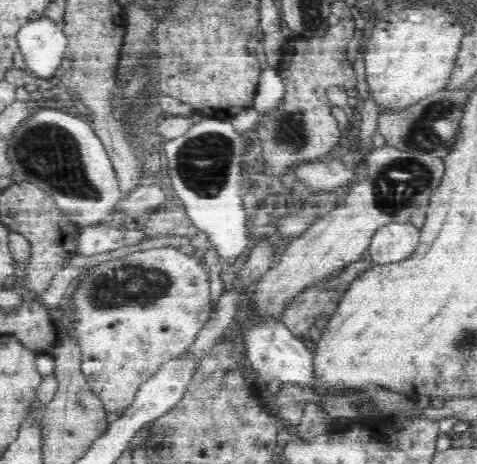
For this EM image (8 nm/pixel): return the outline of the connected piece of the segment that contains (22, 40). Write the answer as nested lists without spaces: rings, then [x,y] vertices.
[[[44,16],[22,27],[18,32],[18,46],[26,70],[38,78],[55,78],[69,42],[61,25]]]

